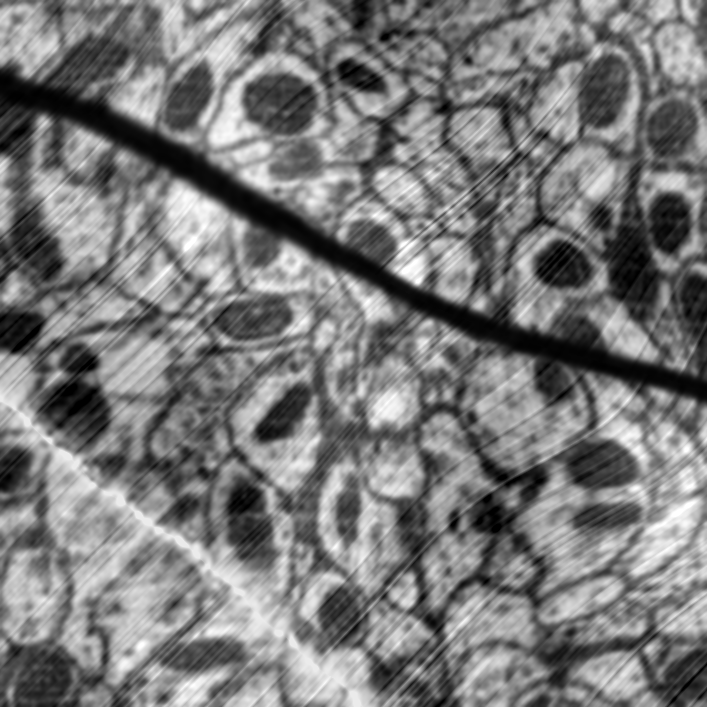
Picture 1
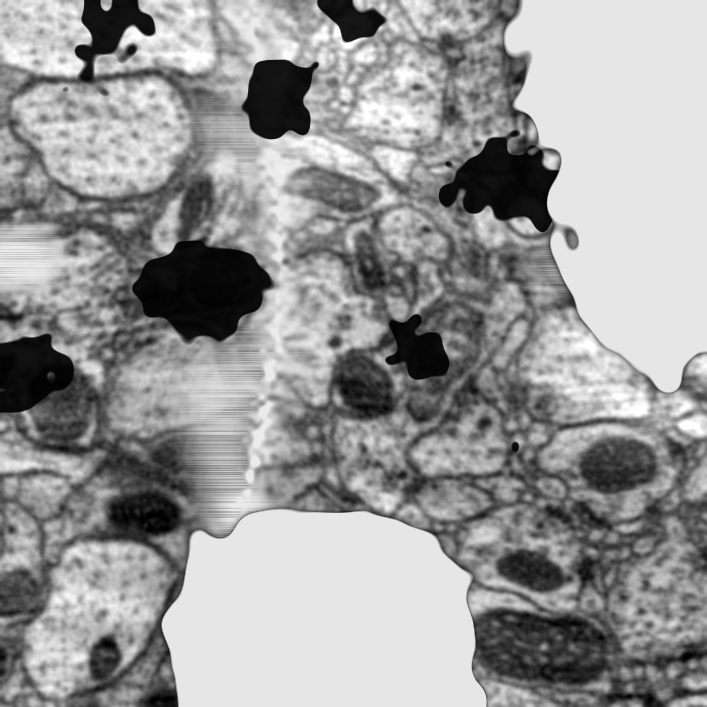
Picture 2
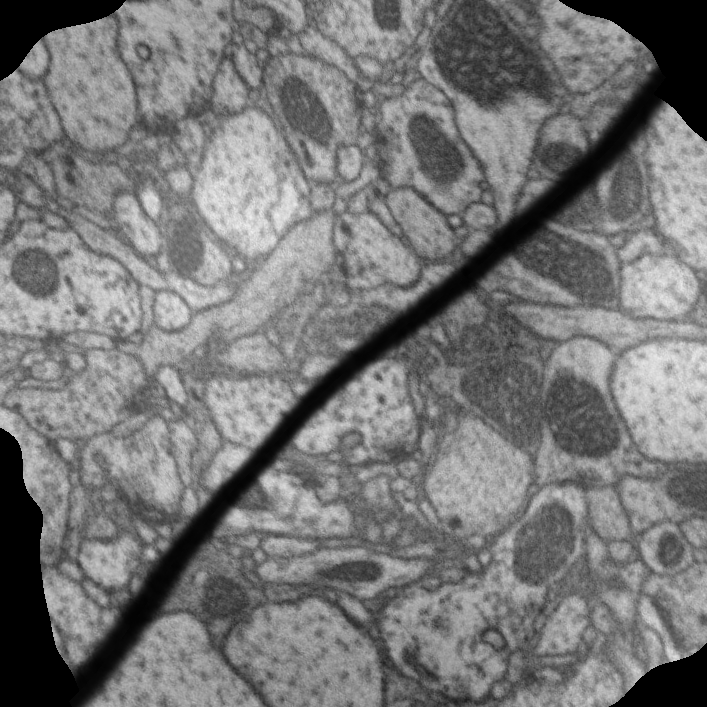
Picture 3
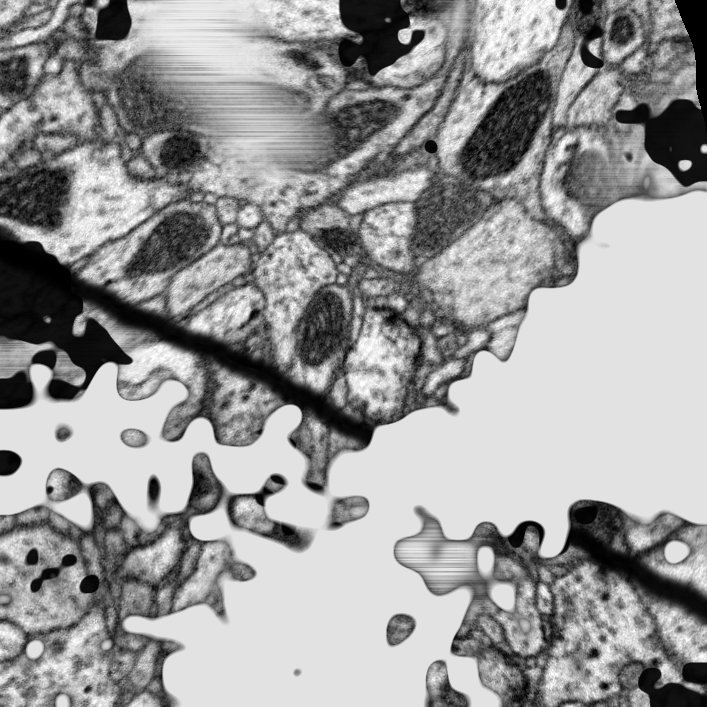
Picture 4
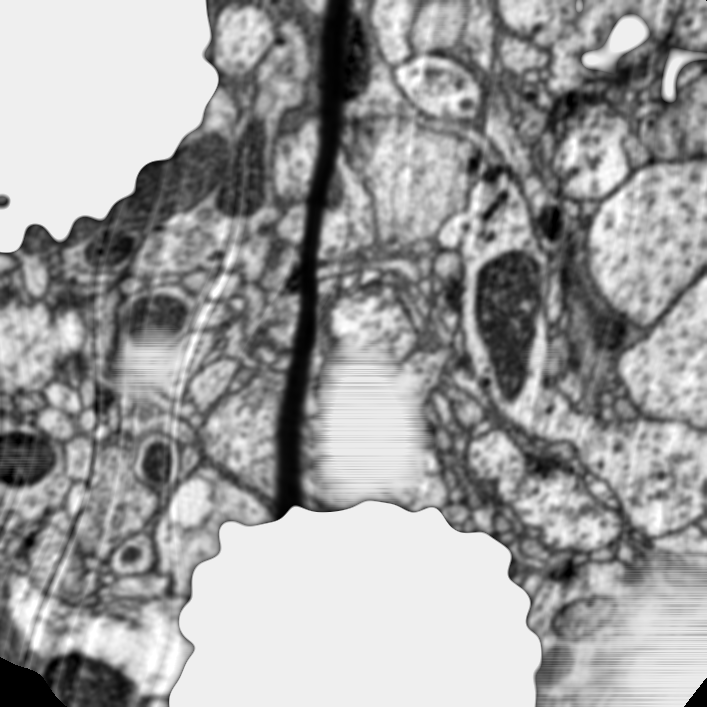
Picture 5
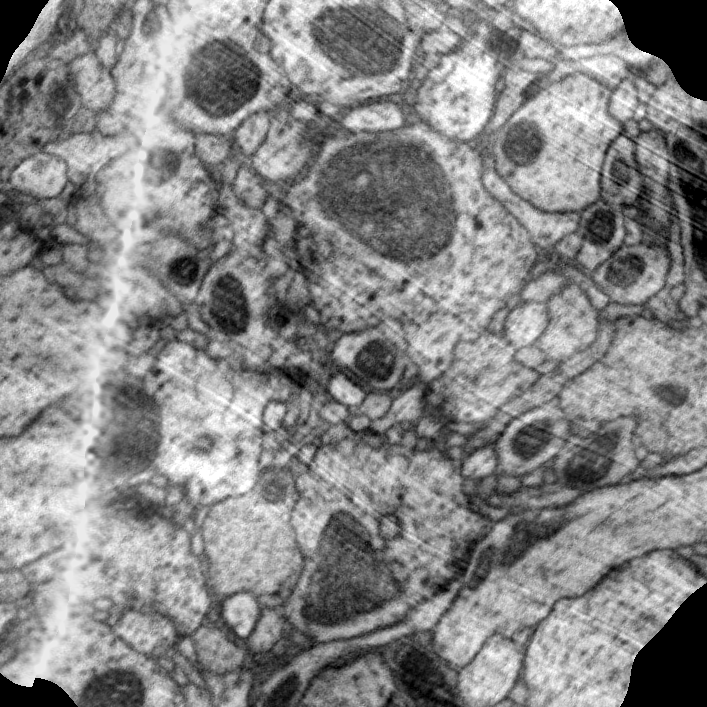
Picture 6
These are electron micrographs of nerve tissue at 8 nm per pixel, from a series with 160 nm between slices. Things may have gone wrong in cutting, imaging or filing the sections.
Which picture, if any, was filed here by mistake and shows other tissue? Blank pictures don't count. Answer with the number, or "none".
1

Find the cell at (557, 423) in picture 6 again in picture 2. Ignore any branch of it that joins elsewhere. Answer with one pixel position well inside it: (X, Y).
(519, 551)

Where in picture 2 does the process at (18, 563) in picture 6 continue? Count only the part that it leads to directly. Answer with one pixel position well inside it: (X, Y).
(108, 140)

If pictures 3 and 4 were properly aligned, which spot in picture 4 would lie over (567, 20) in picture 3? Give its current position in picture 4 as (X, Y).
(42, 120)

